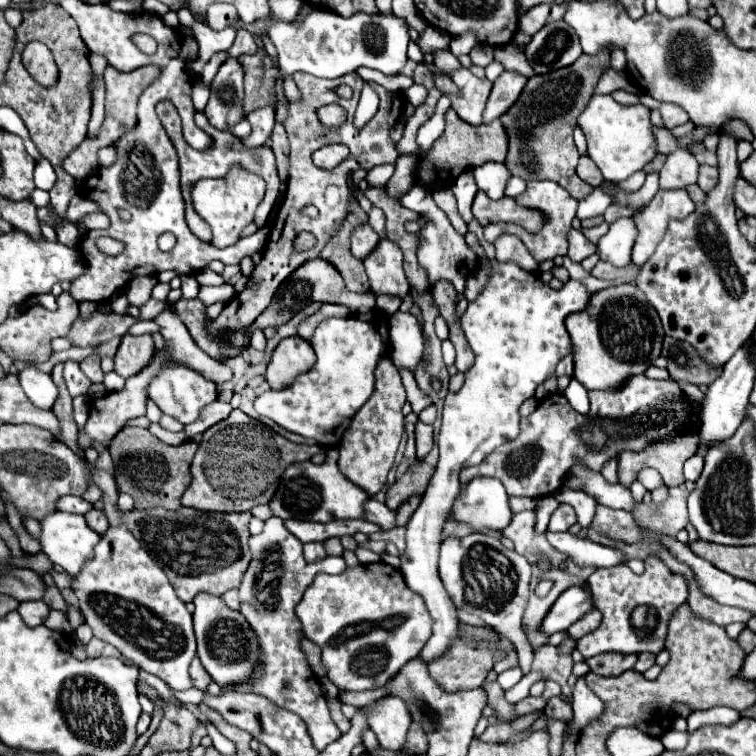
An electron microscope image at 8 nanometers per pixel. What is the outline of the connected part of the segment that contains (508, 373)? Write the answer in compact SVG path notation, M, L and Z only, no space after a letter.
M492 260L490 264L490 282L462 314L462 328L476 354L476 362L466 372L464 386L458 392L448 392L444 400L442 430L438 436L440 460L420 506L404 526L406 550L400 554L402 576L408 588L424 598L430 616L434 618L432 636L418 654L424 664L446 654L458 638L456 608L450 596L446 596L438 576L442 528L448 522L450 508L460 492L458 474L468 466L480 464L490 452L494 452L494 448L518 436L522 402L532 398L536 386L554 372L556 364L568 352L572 352L570 334L564 326L566 316L586 308L590 298L590 292L576 280L568 280L562 290L552 290L538 274L526 272L514 262L502 264Z

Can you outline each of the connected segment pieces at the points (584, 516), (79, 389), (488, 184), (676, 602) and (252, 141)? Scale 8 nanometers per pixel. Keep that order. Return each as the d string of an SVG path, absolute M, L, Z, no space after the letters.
M562 486L552 494L552 498L556 498L558 502L570 504L576 510L576 516L578 516L578 522L582 524L582 528L590 526L594 512L596 512L596 500L592 496L586 496L584 492L574 492L574 490Z
M68 360L66 366L64 366L64 380L66 380L66 386L70 390L70 396L76 398L76 396L84 396L88 394L92 382L86 378L86 374L80 370L80 364L74 362L74 360Z
M498 162L482 164L474 170L474 178L476 178L478 188L482 192L486 192L492 200L500 200L504 196L504 190L506 190L510 176L512 174L506 168L506 164L498 164Z
M650 554L646 560L644 574L636 576L628 566L600 568L590 578L590 590L594 606L602 612L602 624L578 640L578 650L584 658L602 652L658 654L664 648L668 622L674 612L688 600L688 582L682 574L674 574L658 556Z
M264 106L264 108L252 110L246 118L252 124L252 134L248 138L242 138L242 142L248 148L256 148L260 144L266 144L266 140L272 134L272 128L276 124L274 122L274 108L272 106Z

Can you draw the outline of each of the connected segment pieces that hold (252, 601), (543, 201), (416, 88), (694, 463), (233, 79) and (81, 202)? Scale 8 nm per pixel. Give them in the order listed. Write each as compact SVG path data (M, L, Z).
M282 518L266 520L262 534L250 538L250 550L252 550L252 562L240 584L240 602L242 602L240 612L256 630L260 644L264 648L264 674L252 680L250 684L238 684L232 688L258 692L270 700L276 700L280 708L288 708L290 712L296 712L306 722L314 746L318 750L324 750L342 732L332 722L326 706L326 698L318 686L318 678L310 670L304 652L300 650L300 638L304 634L300 628L300 620L294 614L294 608L302 600L304 590L312 584L316 574L342 574L346 570L346 562L340 556L327 556L314 564L308 564L302 558L302 542L284 528Z
M542 180L542 182L528 182L528 188L522 196L516 196L516 200L524 206L536 206L540 210L544 210L548 214L548 224L538 232L538 234L530 234L526 232L522 226L518 224L508 224L508 222L496 222L496 224L490 224L484 228L484 236L488 242L496 242L502 234L514 234L518 236L526 248L530 250L530 254L534 256L536 262L544 262L544 260L550 260L554 256L564 256L566 254L566 242L568 242L568 232L572 229L572 221L576 216L576 198L572 198L562 186L554 184L554 182L548 182L548 180Z
M414 84L414 86L410 86L408 90L404 90L404 96L406 96L406 100L408 100L412 106L420 106L420 104L426 100L428 90L426 90L422 84Z
M694 454L690 460L686 460L686 464L684 464L684 476L686 476L686 480L696 482L698 476L702 474L702 466L704 466L704 458L698 456L698 454Z
M228 58L218 68L212 80L210 100L204 108L204 114L210 120L210 124L216 126L218 130L230 130L244 118L242 100L244 100L242 68L236 58Z
M76 194L72 200L70 200L70 208L68 208L68 220L72 220L72 222L78 222L80 218L84 218L86 214L90 214L90 212L99 212L100 206L96 204L96 202L92 202L92 200L86 200L84 196L80 196L80 194Z

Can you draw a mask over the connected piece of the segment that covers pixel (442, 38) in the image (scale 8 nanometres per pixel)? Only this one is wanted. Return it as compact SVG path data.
M428 26L426 32L424 32L424 36L420 38L418 46L420 46L420 50L426 54L426 52L434 52L434 50L438 50L438 48L446 48L448 42L450 42L450 36L448 36L446 32L442 32L440 28Z

